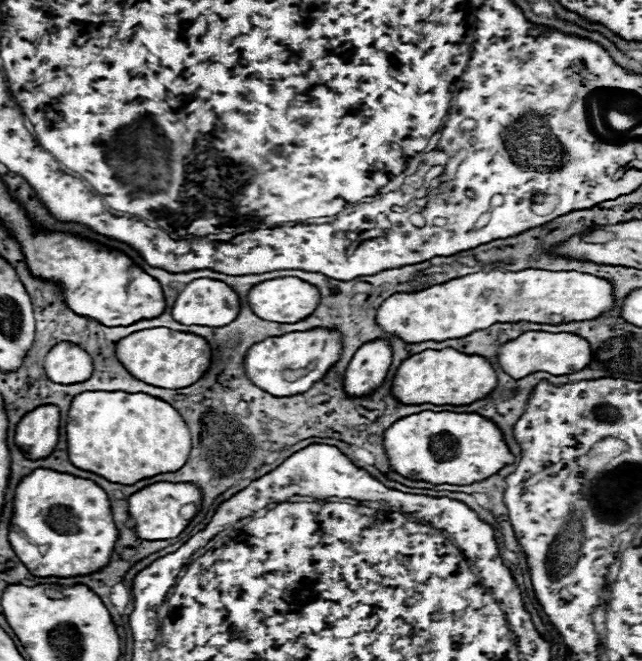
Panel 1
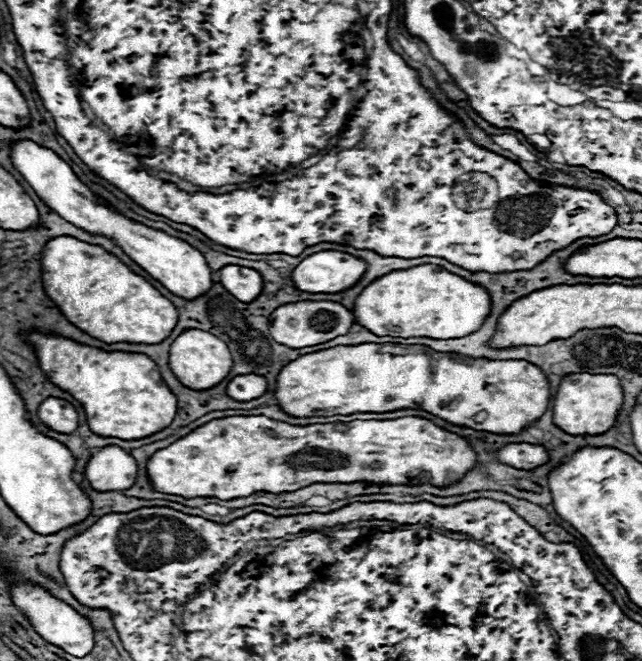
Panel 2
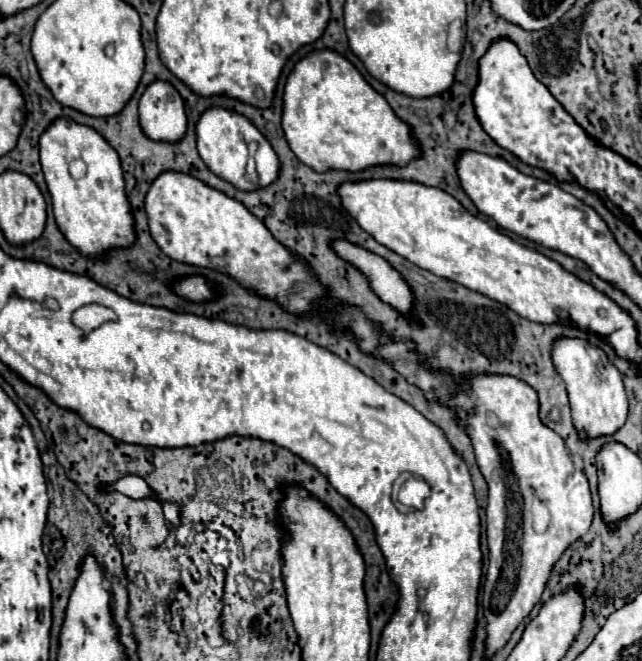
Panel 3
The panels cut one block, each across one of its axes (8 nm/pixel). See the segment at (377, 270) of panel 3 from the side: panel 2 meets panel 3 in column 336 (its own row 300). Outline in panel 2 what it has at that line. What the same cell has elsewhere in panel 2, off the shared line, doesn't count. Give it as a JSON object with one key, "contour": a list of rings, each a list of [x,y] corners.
{"contour":[[[224,266],[218,274],[220,274],[220,284],[242,302],[252,302],[262,294],[264,288],[262,274],[252,268]]]}

